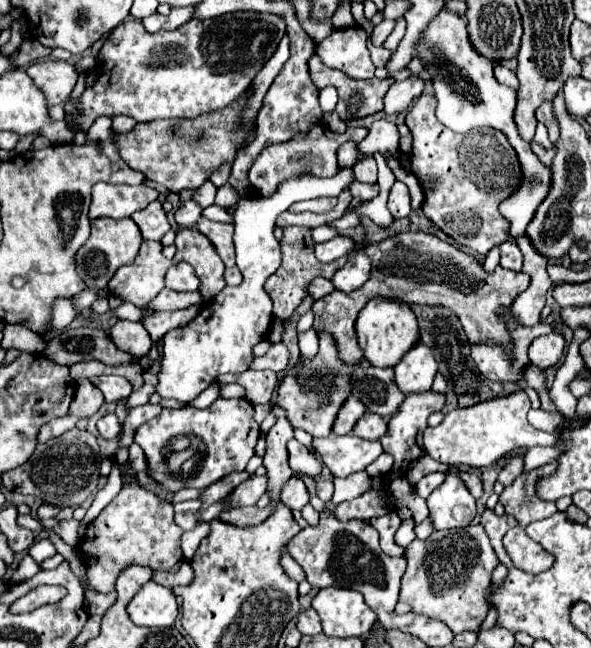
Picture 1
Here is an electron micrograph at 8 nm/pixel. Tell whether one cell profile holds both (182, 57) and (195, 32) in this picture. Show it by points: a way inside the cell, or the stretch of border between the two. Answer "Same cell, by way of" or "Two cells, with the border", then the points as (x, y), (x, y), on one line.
Same cell, by way of (191, 42)

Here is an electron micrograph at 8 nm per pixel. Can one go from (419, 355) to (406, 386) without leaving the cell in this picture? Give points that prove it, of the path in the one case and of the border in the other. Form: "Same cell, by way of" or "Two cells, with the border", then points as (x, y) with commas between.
Same cell, by way of (411, 371)

